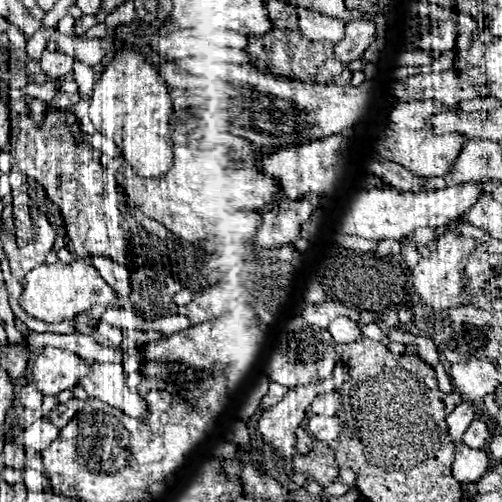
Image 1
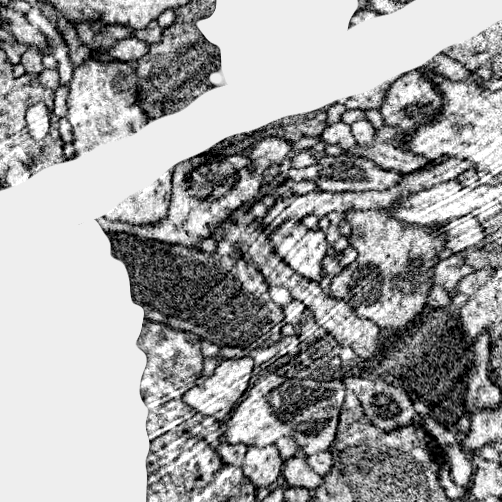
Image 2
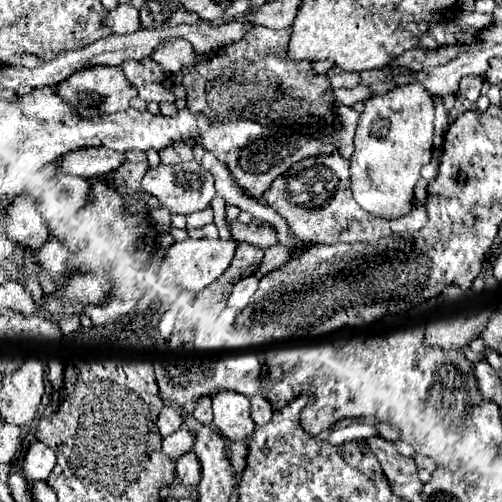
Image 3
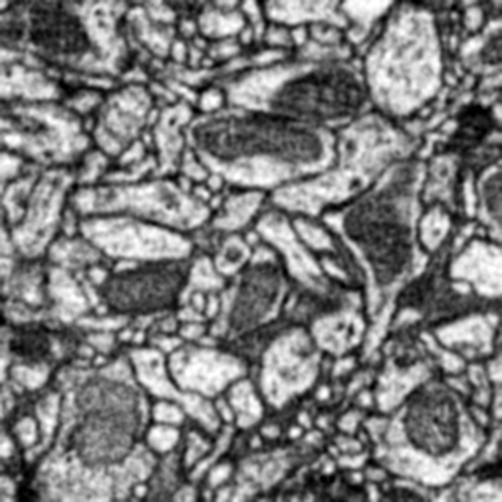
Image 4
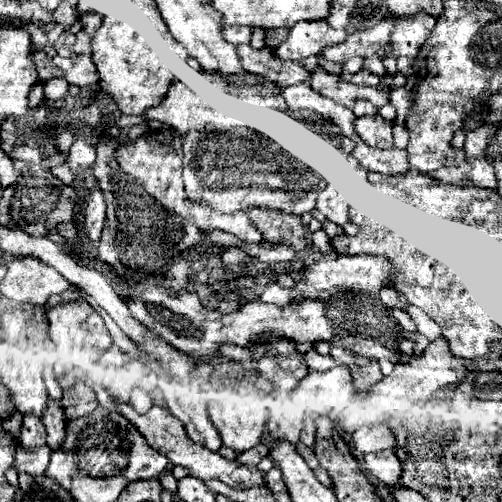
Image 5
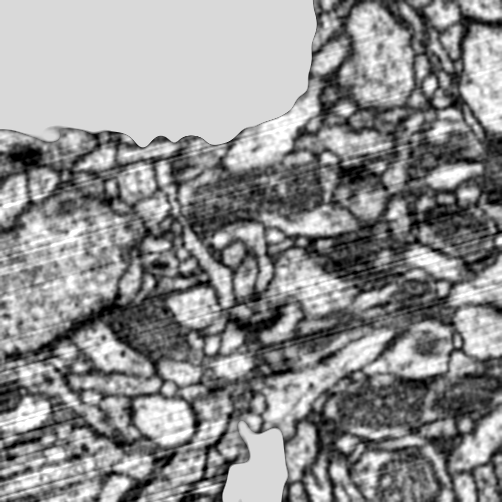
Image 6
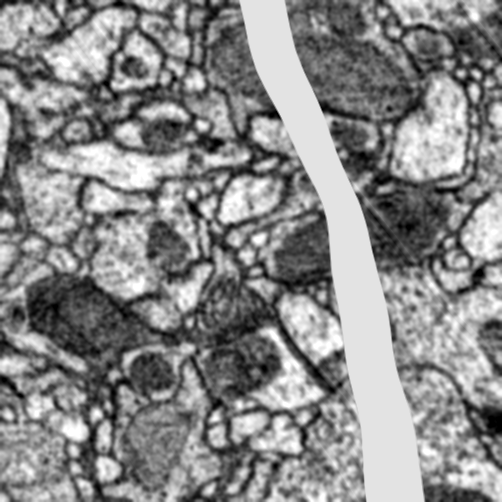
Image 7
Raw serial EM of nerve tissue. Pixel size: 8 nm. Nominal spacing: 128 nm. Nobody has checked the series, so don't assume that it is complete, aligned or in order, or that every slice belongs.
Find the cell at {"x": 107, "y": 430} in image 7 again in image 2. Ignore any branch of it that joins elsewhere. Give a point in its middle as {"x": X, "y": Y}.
{"x": 455, "y": 493}

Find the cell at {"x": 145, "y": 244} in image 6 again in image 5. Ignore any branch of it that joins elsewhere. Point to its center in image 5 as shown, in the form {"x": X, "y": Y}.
{"x": 334, "y": 202}

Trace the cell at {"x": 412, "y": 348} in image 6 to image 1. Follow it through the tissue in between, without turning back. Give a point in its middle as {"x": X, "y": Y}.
{"x": 56, "y": 371}

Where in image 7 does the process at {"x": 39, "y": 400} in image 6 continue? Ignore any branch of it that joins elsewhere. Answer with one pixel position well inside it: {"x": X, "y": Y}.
{"x": 74, "y": 428}

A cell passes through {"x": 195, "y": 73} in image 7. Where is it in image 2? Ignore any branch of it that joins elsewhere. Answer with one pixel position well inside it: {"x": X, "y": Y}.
{"x": 338, "y": 134}

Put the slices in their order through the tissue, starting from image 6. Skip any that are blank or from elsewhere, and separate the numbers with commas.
6, 5, 4, 1, 3, 2, 7

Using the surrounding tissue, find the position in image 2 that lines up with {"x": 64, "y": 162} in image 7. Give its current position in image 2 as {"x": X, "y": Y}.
{"x": 474, "y": 209}

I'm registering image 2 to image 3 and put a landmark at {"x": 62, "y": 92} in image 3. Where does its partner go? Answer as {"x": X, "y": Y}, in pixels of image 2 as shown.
{"x": 462, "y": 98}

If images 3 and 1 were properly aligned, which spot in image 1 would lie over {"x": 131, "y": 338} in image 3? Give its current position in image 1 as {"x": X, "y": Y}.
{"x": 352, "y": 268}

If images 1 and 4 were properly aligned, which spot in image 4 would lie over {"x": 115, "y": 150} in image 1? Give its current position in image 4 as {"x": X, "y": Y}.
{"x": 415, "y": 128}

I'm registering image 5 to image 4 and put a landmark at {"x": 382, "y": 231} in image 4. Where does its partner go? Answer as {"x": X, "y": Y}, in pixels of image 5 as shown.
{"x": 138, "y": 255}

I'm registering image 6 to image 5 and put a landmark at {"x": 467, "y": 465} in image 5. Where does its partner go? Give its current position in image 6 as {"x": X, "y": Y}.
{"x": 50, "y": 491}

